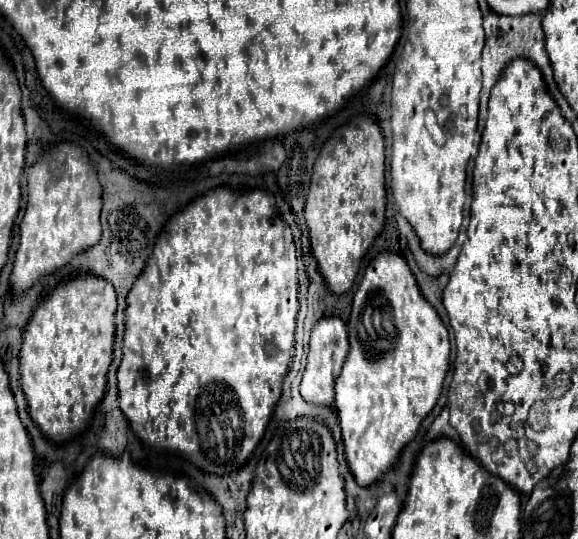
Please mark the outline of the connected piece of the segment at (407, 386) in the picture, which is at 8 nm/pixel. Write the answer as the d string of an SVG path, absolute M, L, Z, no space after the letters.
M380 252L366 268L348 318L350 352L336 378L336 410L342 426L348 466L360 486L370 486L388 472L400 450L416 436L420 422L434 408L450 362L450 340L436 310L424 300L414 274L398 252Z

